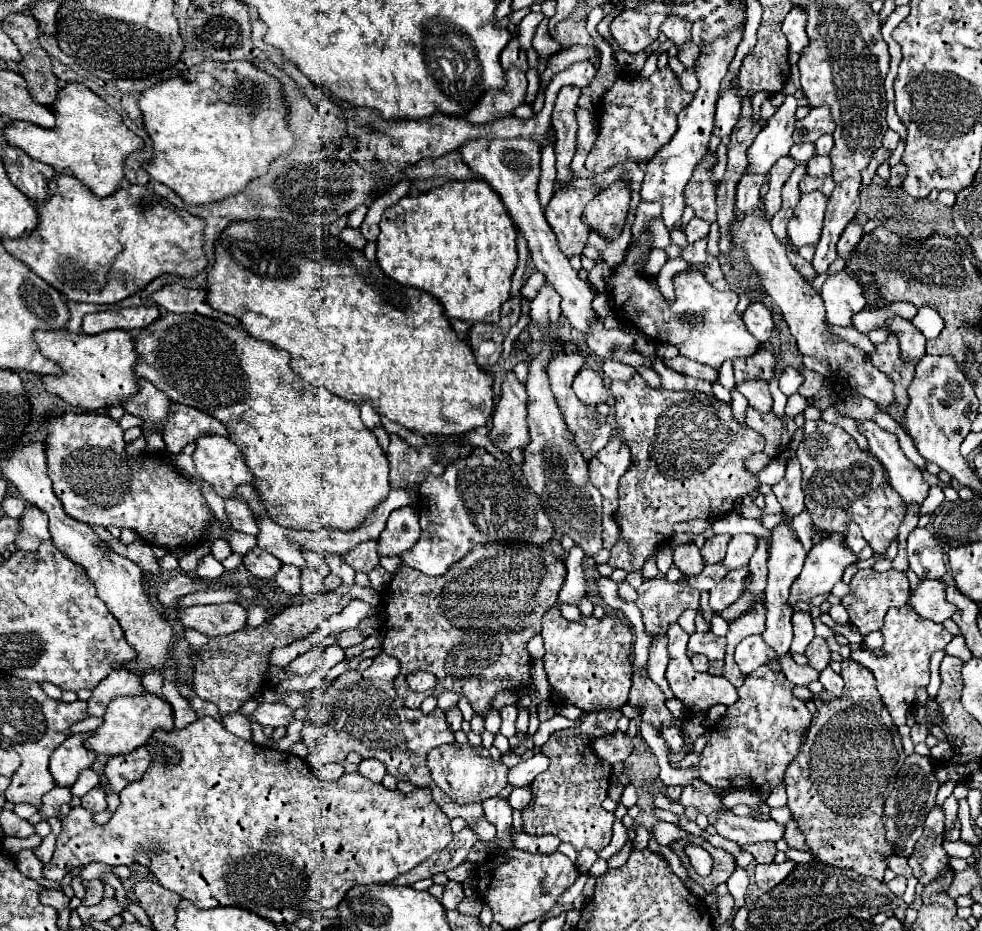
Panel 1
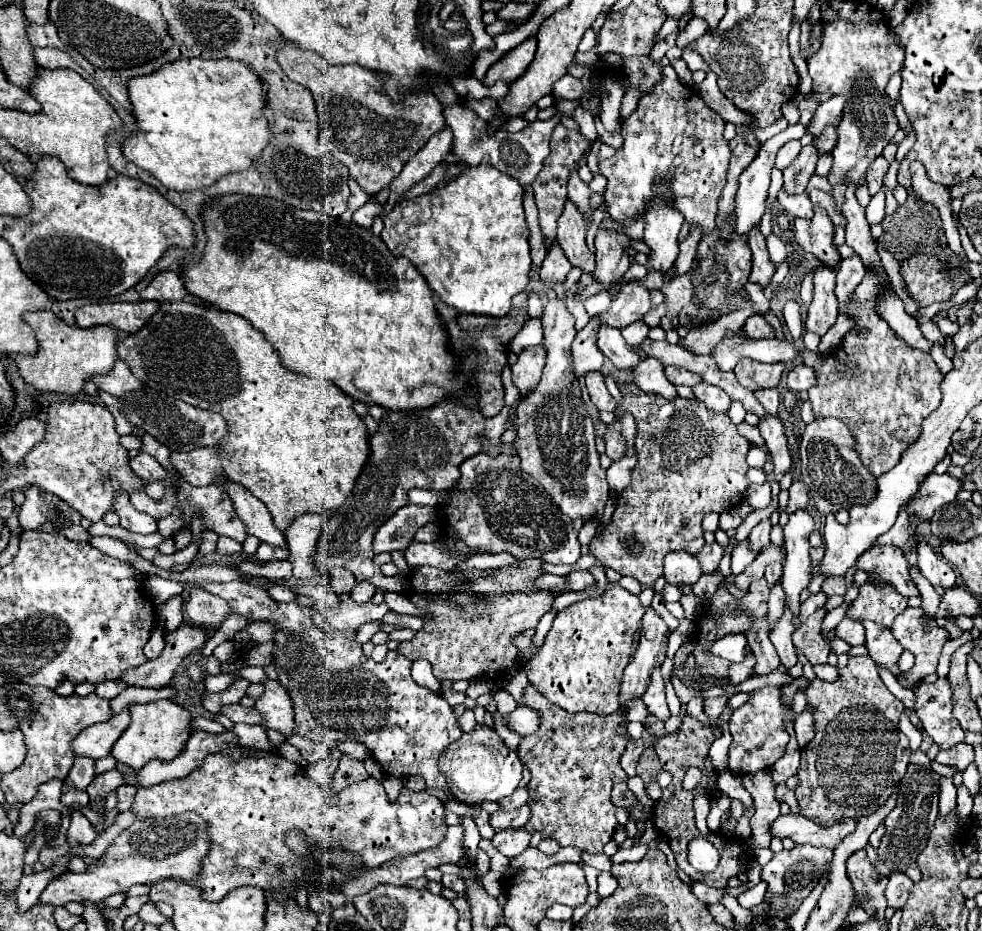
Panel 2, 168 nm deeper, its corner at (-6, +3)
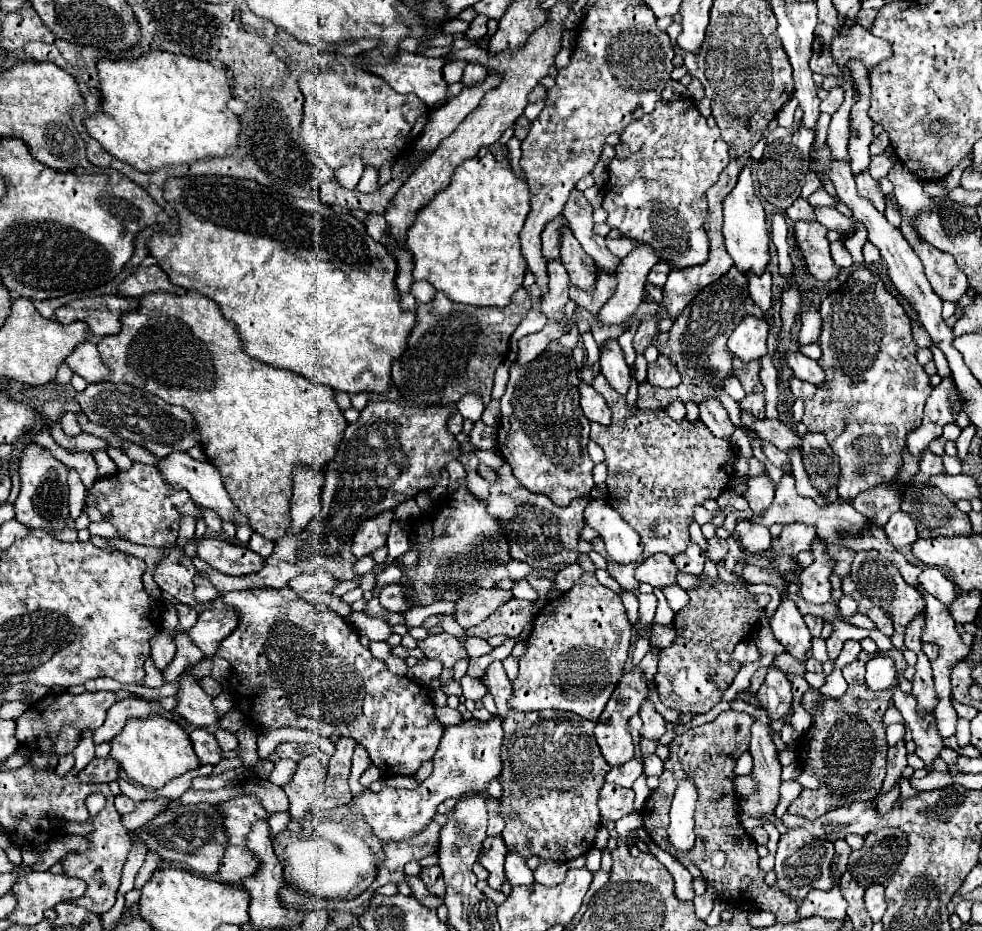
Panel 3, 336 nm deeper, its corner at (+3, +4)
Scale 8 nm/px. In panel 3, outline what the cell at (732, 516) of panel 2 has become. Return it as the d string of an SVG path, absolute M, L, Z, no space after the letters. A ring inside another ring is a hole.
M746 520L736 524L736 532L740 534L742 546L748 554L756 554L760 550L768 550L770 548L770 530L766 526L752 526Z

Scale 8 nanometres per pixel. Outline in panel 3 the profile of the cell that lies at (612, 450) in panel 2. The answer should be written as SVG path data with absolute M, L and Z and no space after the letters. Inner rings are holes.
M602 374L594 378L592 386L604 396L612 410L610 428L592 424L590 432L590 438L606 454L608 502L622 516L622 520L626 520L640 534L644 552L636 562L622 566L608 558L602 538L594 538L592 544L594 550L608 560L608 574L618 580L622 588L636 590L638 580L634 580L634 568L642 564L646 556L656 552L682 554L686 550L690 544L688 526L692 522L694 506L704 504L706 498L720 496L732 478L736 454L728 440L716 438L702 422L674 422L664 410L638 410L638 414L632 416L624 396L618 396L618 392L606 384ZM652 524L658 524L654 532L650 530Z

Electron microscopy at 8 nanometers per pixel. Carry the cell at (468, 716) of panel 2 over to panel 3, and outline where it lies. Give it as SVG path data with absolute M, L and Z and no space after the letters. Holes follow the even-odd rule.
M436 706L436 718L444 726L454 726L462 722L462 714L458 710L452 710L450 706Z

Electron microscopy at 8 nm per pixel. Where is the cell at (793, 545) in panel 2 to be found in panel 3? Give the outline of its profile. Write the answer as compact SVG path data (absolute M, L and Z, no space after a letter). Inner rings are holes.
M784 598L770 620L770 628L774 638L792 654L796 660L806 662L806 652L810 650L810 632L804 624L802 614L798 612L796 604L790 598Z

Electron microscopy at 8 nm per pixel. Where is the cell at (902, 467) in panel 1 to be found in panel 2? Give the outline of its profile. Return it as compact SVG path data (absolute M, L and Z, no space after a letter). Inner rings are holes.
M929 473L921 481L915 497L909 503L909 515L919 515L923 521L931 519L939 507L943 507L955 499L959 489L961 489L959 479L953 479L947 473L945 475Z

